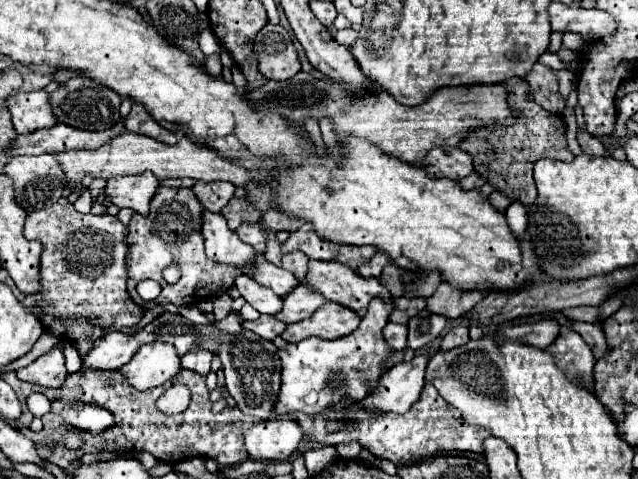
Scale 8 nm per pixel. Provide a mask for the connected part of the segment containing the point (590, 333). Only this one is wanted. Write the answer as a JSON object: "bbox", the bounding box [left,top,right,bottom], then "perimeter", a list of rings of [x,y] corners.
{"bbox":[569,319,605,359],"perimeter":[[[569,319],[569,323],[571,323],[571,329],[575,329],[579,335],[583,335],[583,339],[587,339],[587,343],[593,347],[595,357],[599,359],[599,355],[605,353],[605,335],[603,335],[601,327],[593,325],[593,323],[573,321],[573,319]]]}

